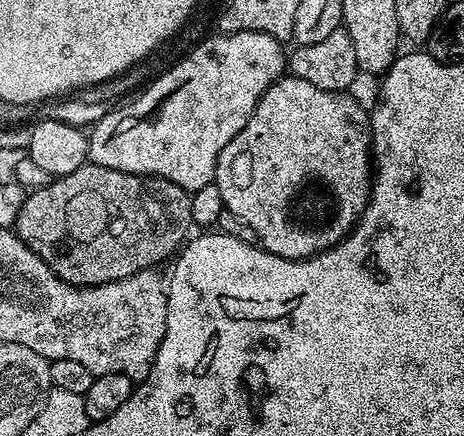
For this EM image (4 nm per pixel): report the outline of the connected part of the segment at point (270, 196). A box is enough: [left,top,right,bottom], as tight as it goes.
[215,74,373,259]

